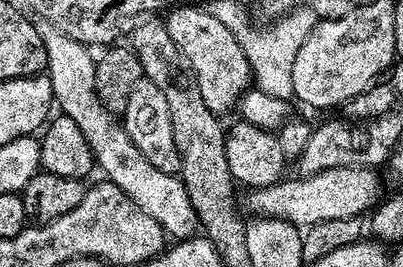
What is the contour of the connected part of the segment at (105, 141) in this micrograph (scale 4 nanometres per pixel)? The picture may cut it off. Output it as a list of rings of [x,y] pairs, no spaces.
[[[40,19],[37,25],[44,49],[47,50],[46,71],[52,82],[54,101],[62,115],[71,118],[79,126],[79,130],[82,130],[91,146],[98,169],[101,168],[106,175],[104,177],[111,184],[119,186],[145,214],[159,222],[168,237],[178,240],[196,235],[199,228],[197,215],[191,206],[185,184],[178,175],[162,172],[149,164],[131,140],[124,125],[99,98],[95,86],[97,65],[95,56],[90,53],[92,51],[46,20]]]

